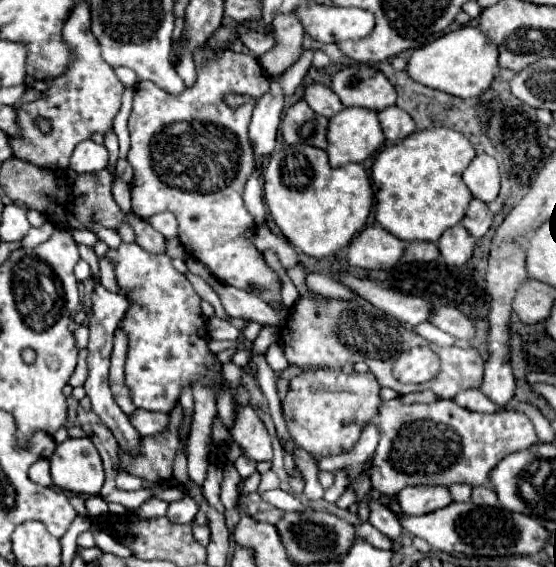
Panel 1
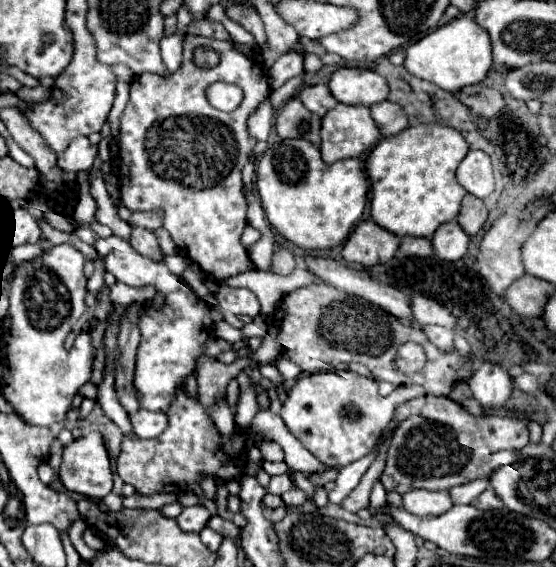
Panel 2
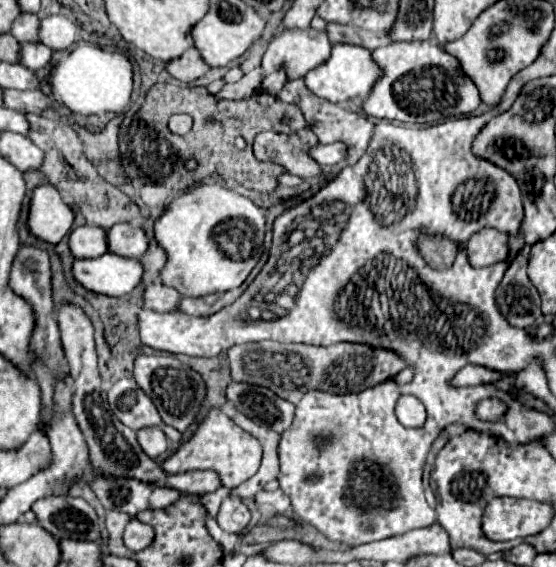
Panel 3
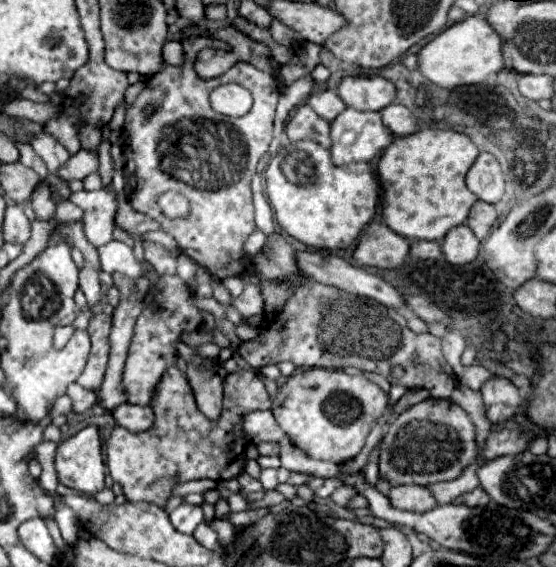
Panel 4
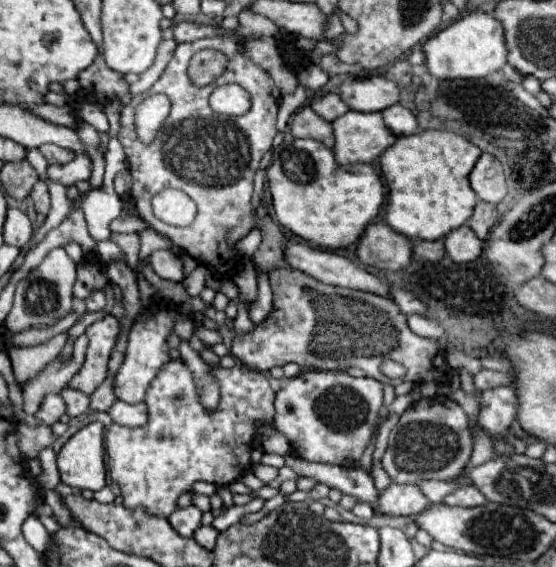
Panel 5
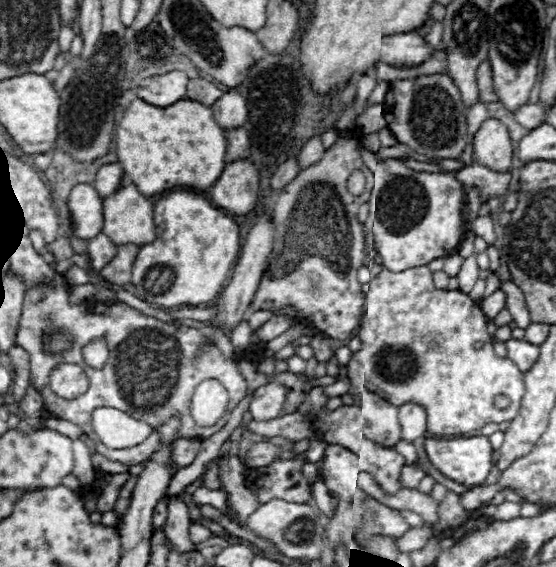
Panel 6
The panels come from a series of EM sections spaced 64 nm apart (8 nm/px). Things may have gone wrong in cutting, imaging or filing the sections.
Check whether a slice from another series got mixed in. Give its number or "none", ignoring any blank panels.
3

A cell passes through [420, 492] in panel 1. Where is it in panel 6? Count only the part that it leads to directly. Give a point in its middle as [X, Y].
[494, 148]

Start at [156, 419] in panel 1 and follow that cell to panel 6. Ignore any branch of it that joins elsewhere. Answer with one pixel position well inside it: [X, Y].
[413, 422]

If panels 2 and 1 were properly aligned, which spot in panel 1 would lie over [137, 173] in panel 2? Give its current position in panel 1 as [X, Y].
[145, 177]

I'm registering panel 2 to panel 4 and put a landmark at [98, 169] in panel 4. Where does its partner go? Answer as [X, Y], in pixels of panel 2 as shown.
[90, 165]

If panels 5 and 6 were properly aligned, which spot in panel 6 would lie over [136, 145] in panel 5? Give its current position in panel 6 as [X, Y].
[145, 443]

